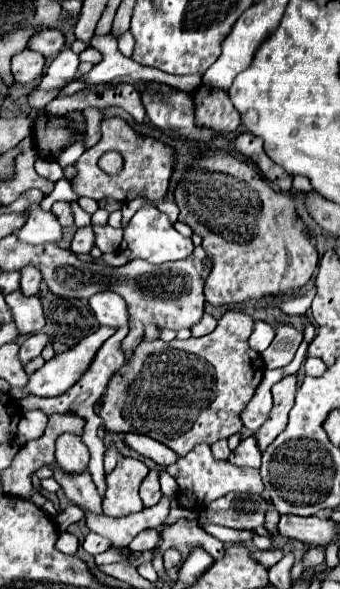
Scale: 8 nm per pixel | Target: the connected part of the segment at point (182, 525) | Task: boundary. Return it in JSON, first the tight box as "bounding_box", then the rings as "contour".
{"bounding_box":[163,520,223,560],"contour":[[[181,520],[165,528],[163,550],[177,548],[177,546],[179,550],[187,550],[191,546],[203,546],[203,550],[207,550],[213,556],[213,560],[219,560],[223,556],[223,542],[219,542],[217,538],[201,530],[195,520]]]}

